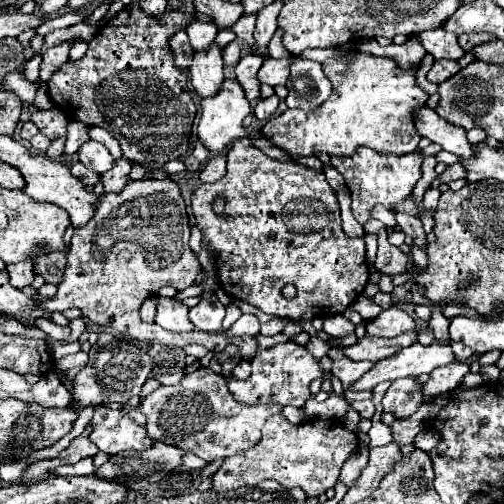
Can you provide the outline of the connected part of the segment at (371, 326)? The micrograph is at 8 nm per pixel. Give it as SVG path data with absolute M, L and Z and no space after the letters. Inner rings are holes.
M392 307L382 311L378 317L366 321L366 335L368 337L396 337L404 331L414 331L414 319L404 313L400 307Z

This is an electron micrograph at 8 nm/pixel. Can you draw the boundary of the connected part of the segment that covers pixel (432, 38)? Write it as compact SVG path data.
M432 29L432 31L422 31L418 35L418 41L422 47L432 53L436 59L460 59L464 55L464 49L458 45L456 35L448 33L444 29Z

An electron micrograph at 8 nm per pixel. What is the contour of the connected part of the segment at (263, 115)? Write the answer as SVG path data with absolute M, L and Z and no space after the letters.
M270 95L270 97L266 97L266 99L260 99L260 101L256 103L256 107L254 107L254 115L264 121L264 119L272 117L272 113L274 113L276 107L278 107L278 103L280 103L278 95Z

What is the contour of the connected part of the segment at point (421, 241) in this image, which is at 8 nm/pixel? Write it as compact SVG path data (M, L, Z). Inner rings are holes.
M396 213L396 219L398 219L398 227L412 237L414 245L420 247L420 249L426 249L426 233L422 229L422 221L418 215L410 215L410 213Z

